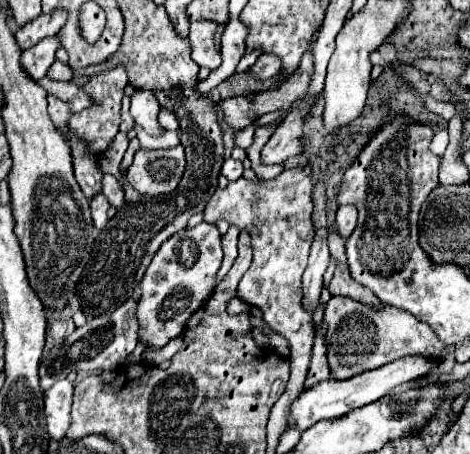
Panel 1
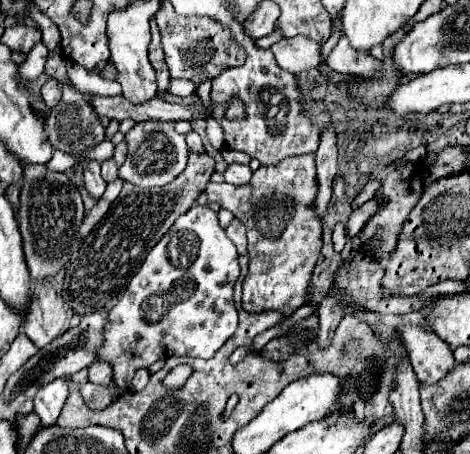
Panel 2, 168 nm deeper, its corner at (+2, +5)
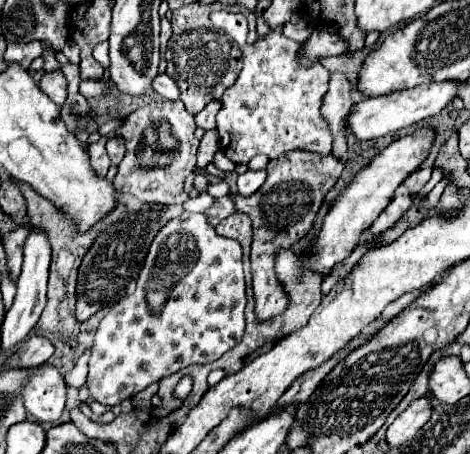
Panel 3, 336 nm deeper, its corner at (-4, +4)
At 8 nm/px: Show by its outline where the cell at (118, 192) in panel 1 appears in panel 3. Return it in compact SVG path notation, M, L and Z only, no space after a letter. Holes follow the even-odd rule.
M109 137L109 141L107 141L107 151L109 151L111 163L113 163L113 165L119 165L119 161L121 161L123 155L125 155L125 139L123 139L123 137Z

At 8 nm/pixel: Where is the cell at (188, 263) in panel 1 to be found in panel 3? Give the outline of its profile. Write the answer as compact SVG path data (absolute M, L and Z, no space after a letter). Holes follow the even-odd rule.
M181 213L169 221L149 245L137 287L131 295L119 299L103 317L89 357L87 387L89 397L107 407L135 397L163 377L169 377L193 363L211 363L241 341L245 329L245 279L241 263L241 245L219 237L203 213Z

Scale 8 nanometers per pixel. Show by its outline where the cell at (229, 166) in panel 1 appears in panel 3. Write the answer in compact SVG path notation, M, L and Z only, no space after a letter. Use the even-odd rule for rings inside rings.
M245 171L243 175L239 175L239 181L237 181L237 185L239 185L239 195L243 195L243 197L249 197L249 195L253 195L263 183L265 183L265 171Z

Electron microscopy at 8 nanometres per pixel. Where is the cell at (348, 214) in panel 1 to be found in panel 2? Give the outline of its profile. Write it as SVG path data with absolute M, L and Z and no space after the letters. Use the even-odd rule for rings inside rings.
M369 200L351 212L351 216L347 220L347 234L349 236L357 236L361 232L361 228L365 226L365 220L369 220L369 216L373 216L373 208L377 208L377 204L373 204L373 200Z

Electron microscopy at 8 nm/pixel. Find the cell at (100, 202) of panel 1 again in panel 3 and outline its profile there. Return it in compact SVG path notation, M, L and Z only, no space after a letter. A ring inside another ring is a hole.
M101 137L97 143L91 143L87 147L89 157L91 157L91 167L99 173L99 177L105 177L107 175L107 169L111 165L109 155L107 155L107 149L105 149L105 143L107 143L107 137Z

